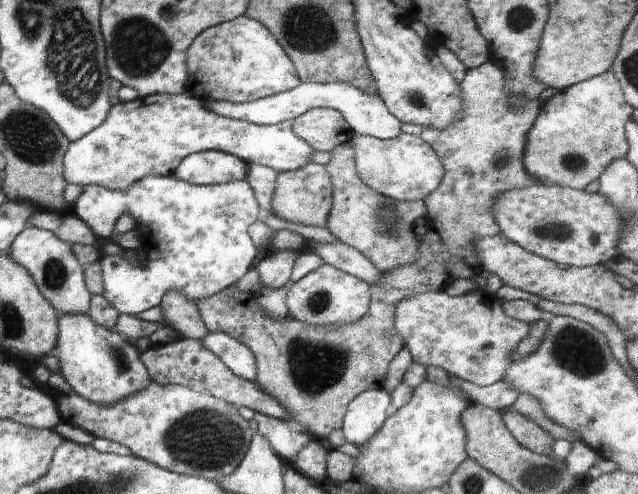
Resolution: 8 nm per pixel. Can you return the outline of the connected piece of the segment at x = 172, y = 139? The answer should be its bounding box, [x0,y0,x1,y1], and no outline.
[62,93,314,205]

